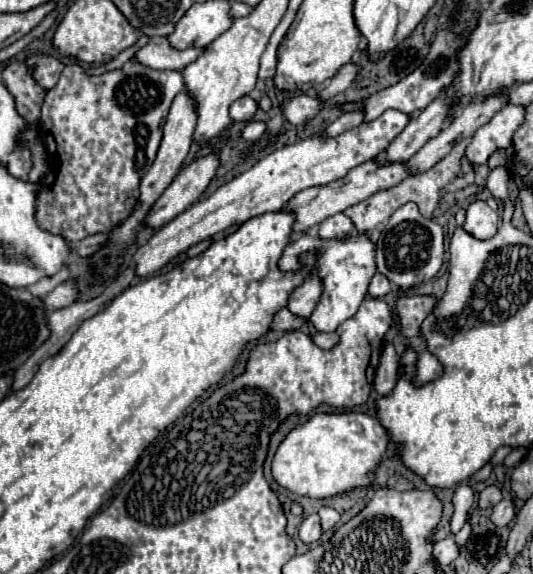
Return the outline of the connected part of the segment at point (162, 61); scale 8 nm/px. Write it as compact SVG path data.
M151 38L149 44L135 54L135 58L155 70L183 70L185 66L195 62L201 52L205 52L205 48L177 50L169 44L167 38Z

